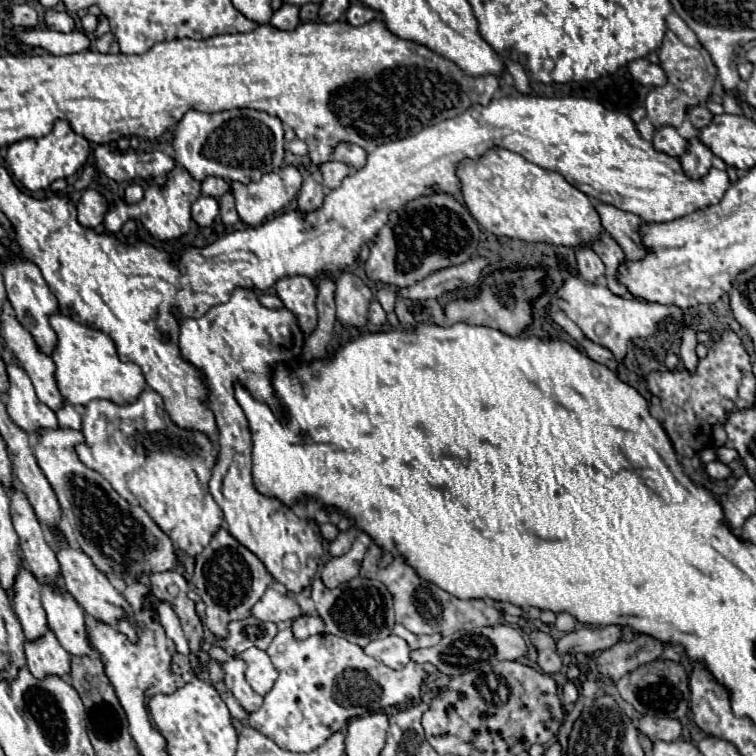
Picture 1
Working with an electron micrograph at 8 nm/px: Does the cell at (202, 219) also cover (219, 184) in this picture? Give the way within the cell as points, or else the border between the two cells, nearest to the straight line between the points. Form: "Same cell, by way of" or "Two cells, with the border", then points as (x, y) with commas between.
Two cells, with the border (203, 194), (209, 195), (210, 197), (215, 197), (218, 200)

